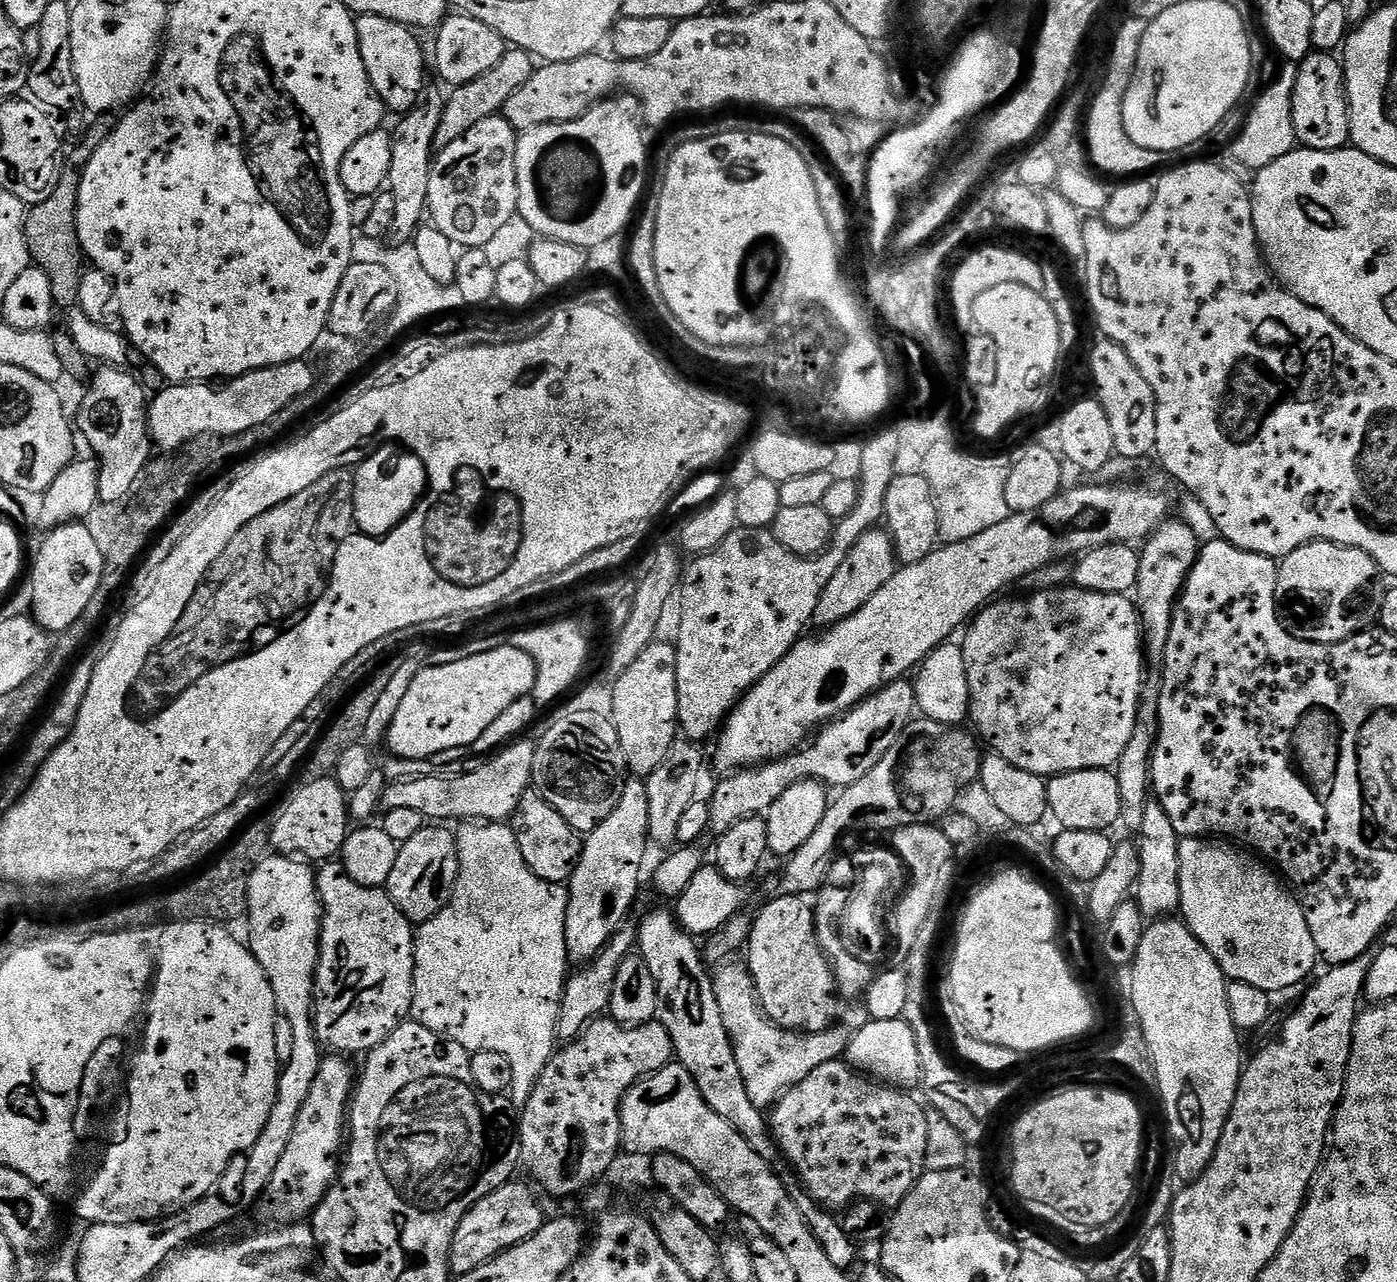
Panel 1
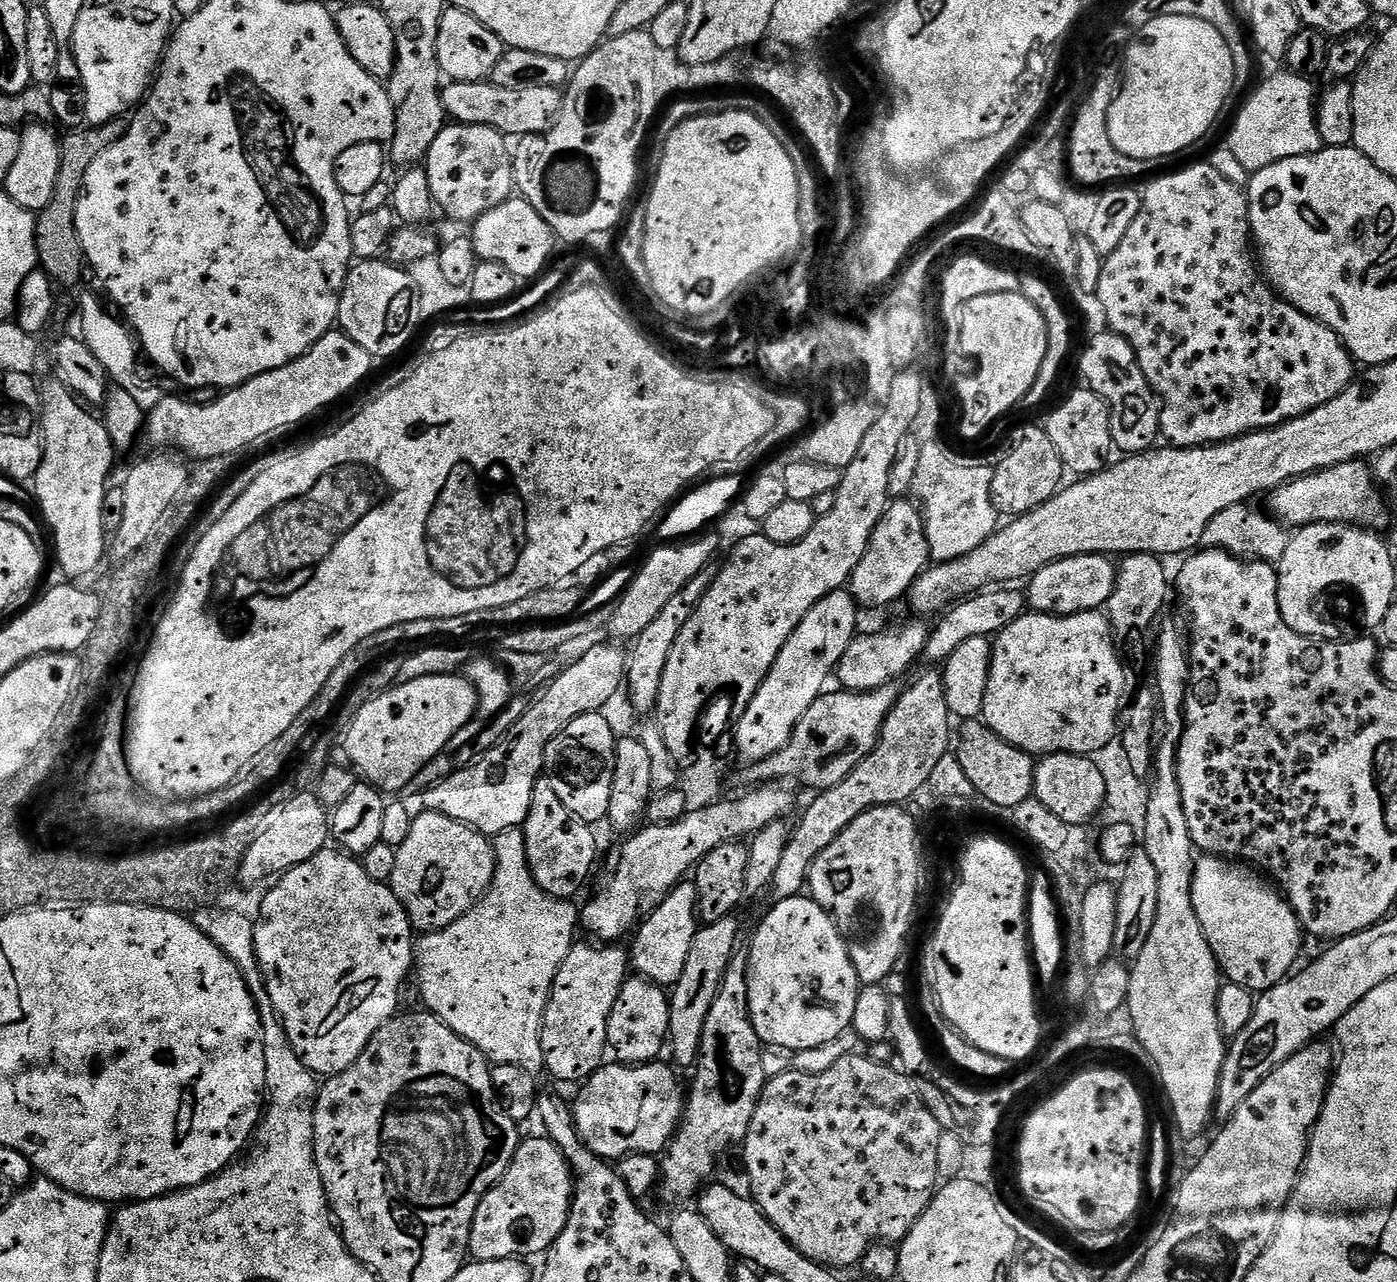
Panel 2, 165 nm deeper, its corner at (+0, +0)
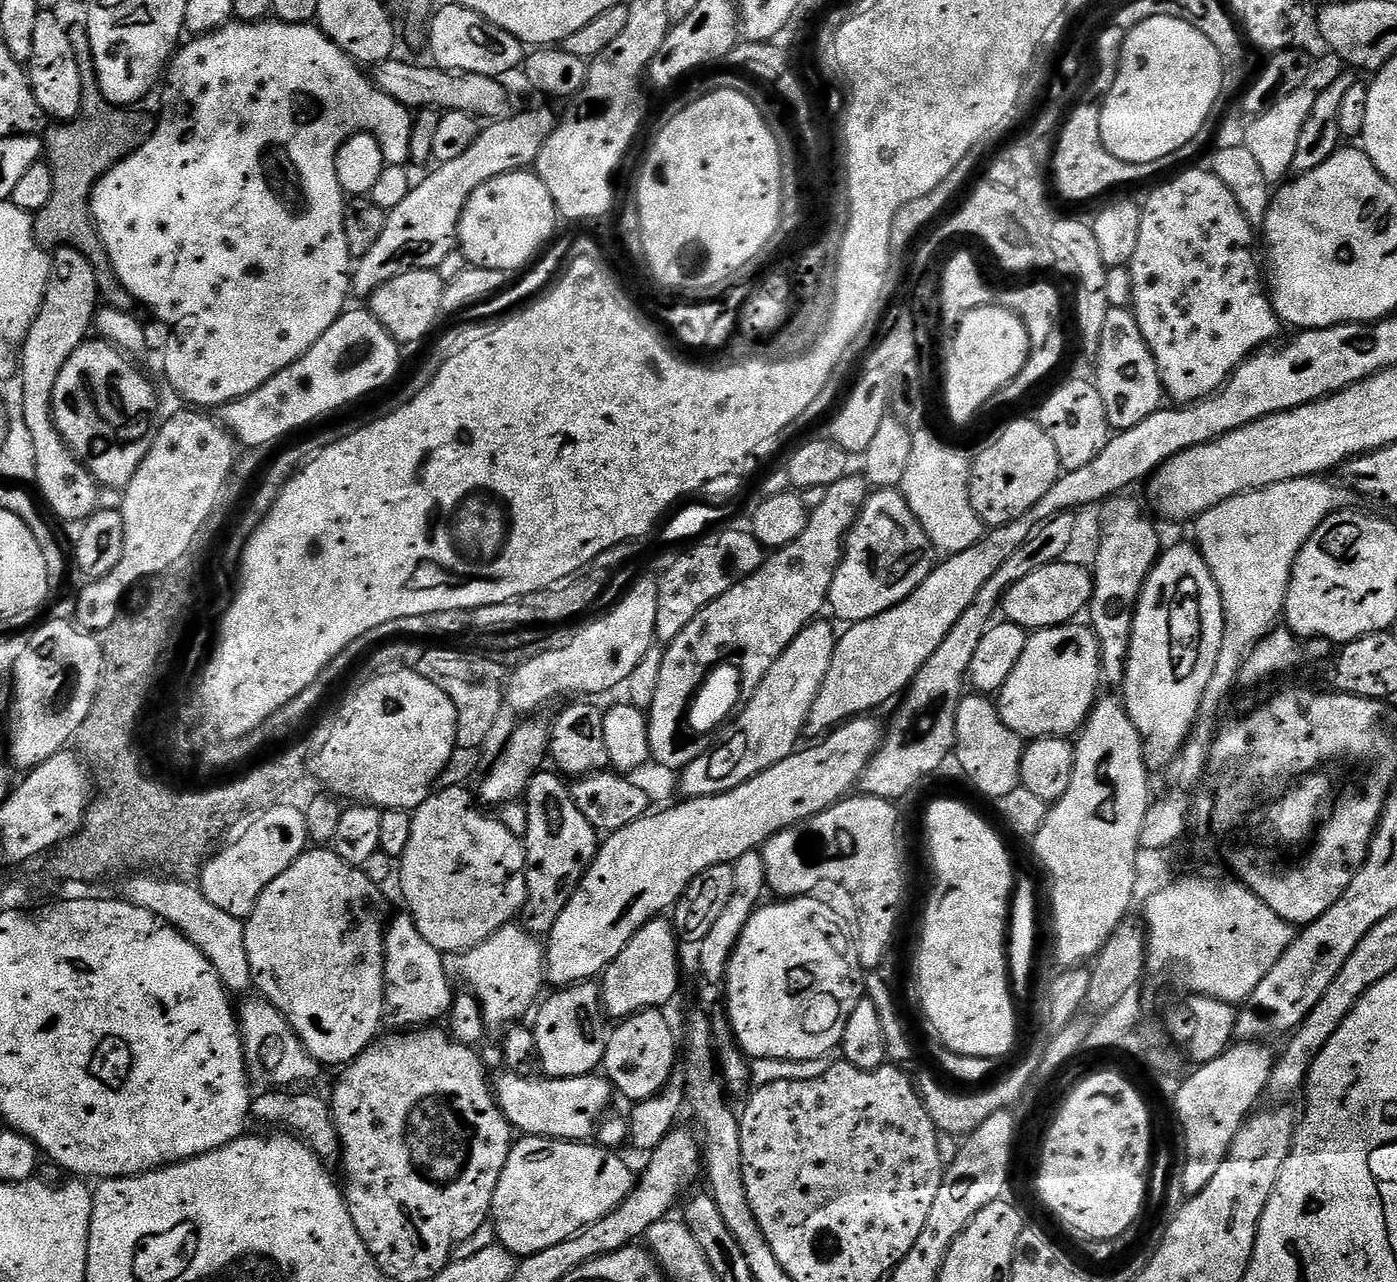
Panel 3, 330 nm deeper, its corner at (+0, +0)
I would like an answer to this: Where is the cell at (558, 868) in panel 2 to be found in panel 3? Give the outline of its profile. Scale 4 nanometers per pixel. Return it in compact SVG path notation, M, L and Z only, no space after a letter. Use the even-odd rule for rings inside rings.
M548 771L536 772L528 784L528 829L522 838L524 857L528 863L528 893L524 911L520 913L518 920L527 932L537 938L547 937L554 922L558 922L558 914L566 910L566 902L570 902L574 890L592 865L598 847L598 833L590 826L590 822L586 822L582 810L574 806L572 789L566 783L565 777L555 771Z

